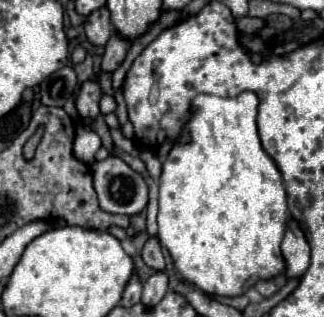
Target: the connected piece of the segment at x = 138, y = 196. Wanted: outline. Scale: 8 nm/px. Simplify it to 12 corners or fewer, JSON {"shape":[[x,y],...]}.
{"shape":[[109,155],[91,165],[99,205],[137,215],[147,183]]}

